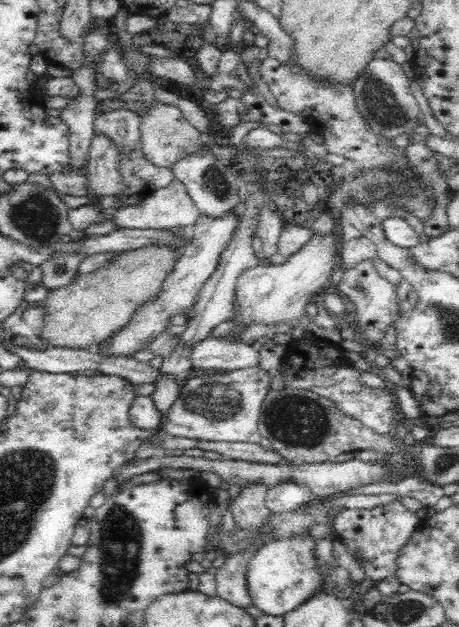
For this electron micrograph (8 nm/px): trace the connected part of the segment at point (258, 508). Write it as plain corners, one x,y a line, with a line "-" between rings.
251,481
241,487
241,492
232,502
231,512
240,528
258,529
266,523
271,511
266,505
268,485

